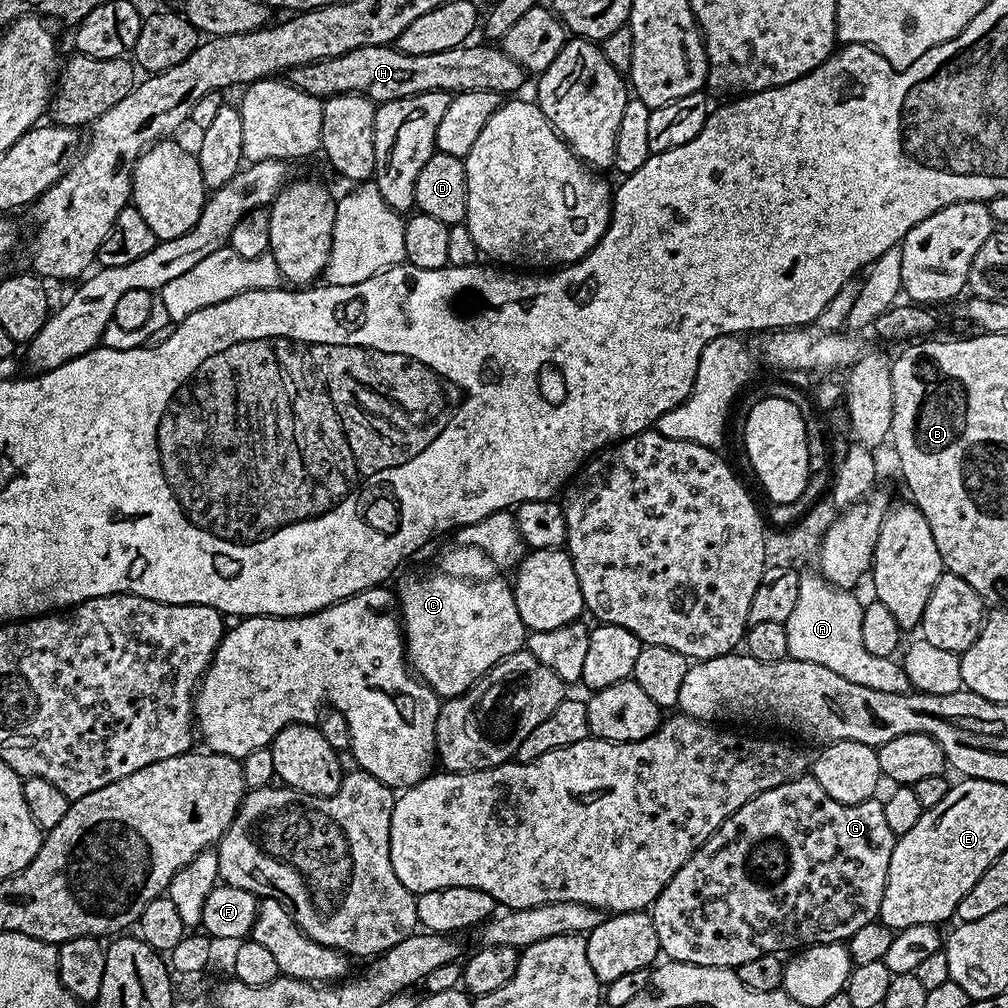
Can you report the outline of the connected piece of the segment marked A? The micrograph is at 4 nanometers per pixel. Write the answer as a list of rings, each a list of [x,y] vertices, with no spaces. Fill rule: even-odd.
[[[801,571],[797,601],[787,619],[784,629],[787,636],[788,656],[793,660],[816,662],[826,669],[845,678],[855,685],[866,689],[879,690],[882,693],[907,693],[911,691],[911,684],[903,665],[893,657],[871,654],[863,645],[862,618],[864,617],[863,601],[858,600],[851,591],[835,588],[817,571]]]

